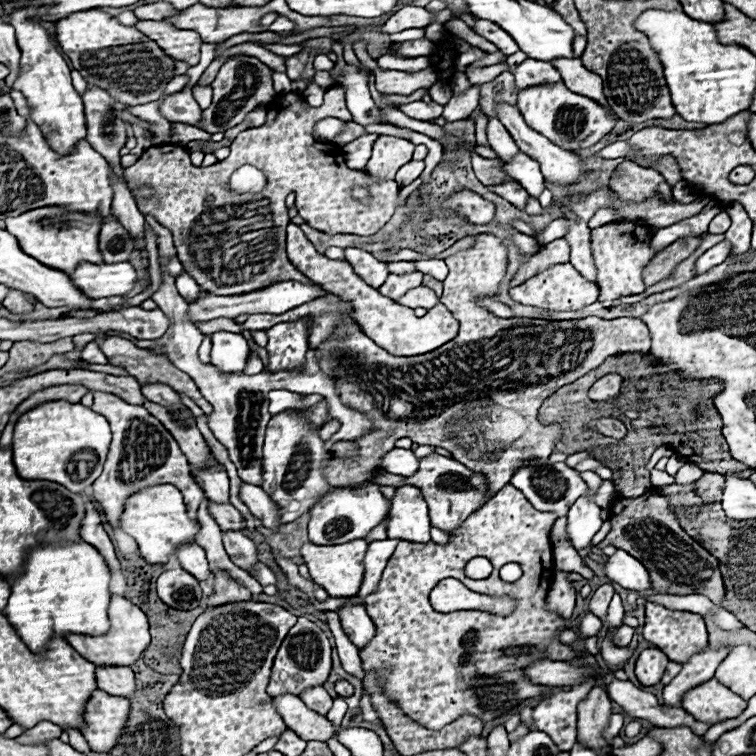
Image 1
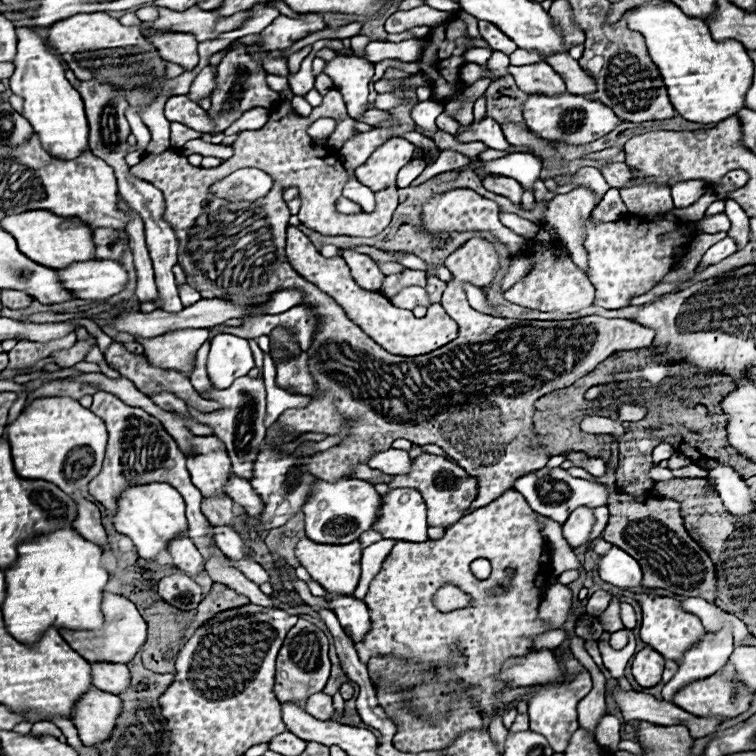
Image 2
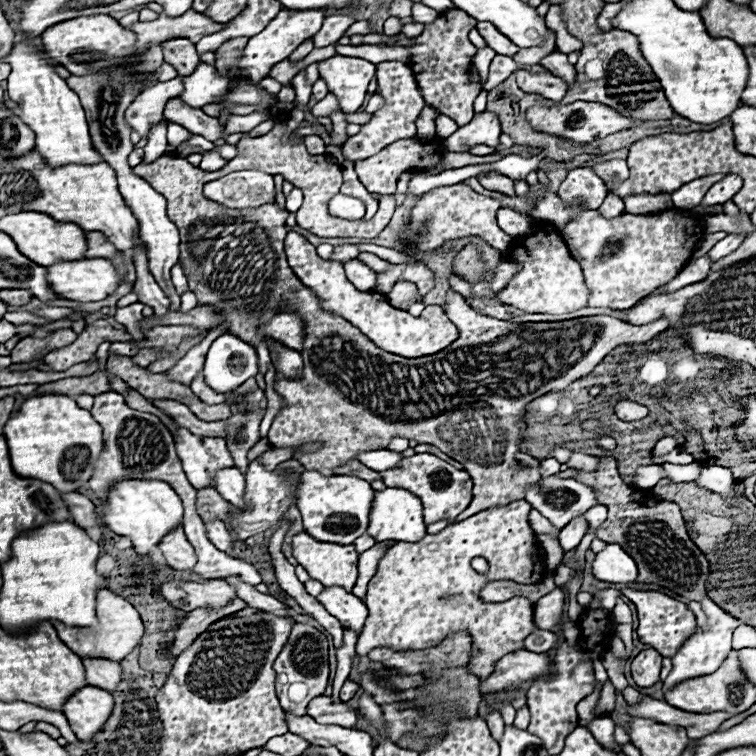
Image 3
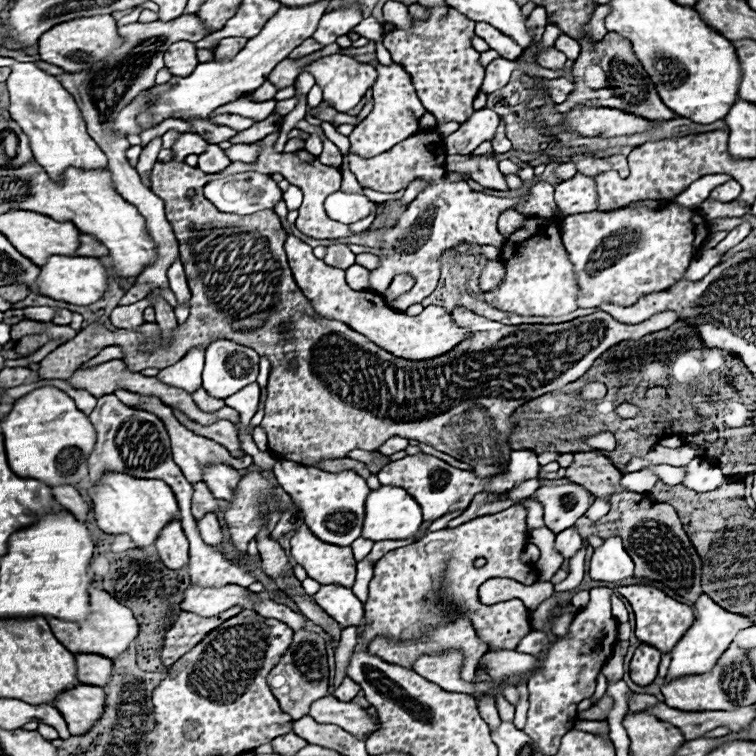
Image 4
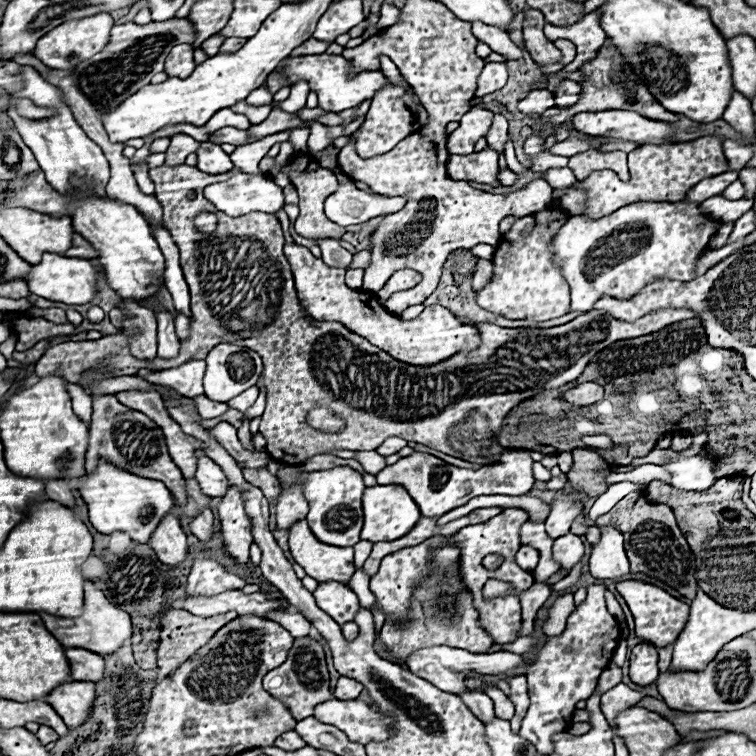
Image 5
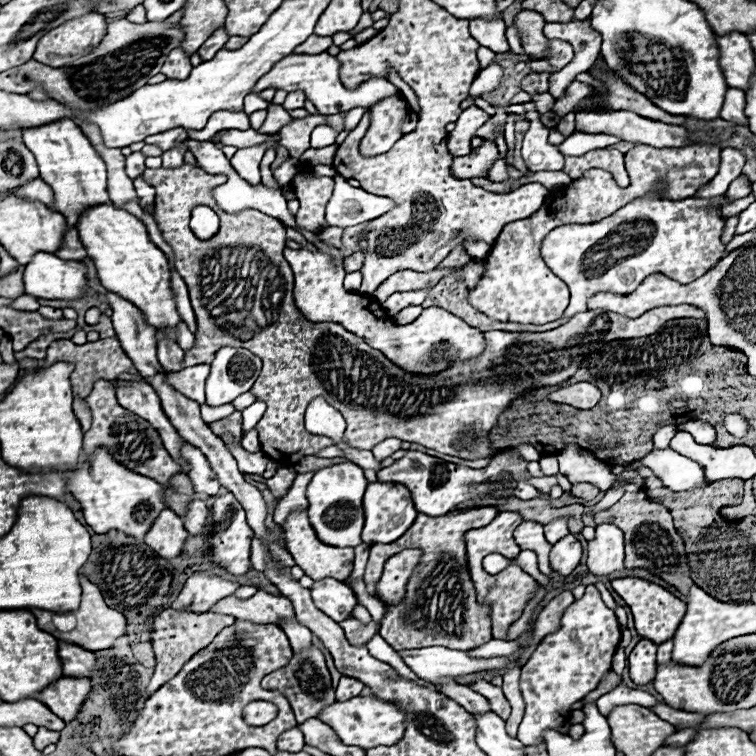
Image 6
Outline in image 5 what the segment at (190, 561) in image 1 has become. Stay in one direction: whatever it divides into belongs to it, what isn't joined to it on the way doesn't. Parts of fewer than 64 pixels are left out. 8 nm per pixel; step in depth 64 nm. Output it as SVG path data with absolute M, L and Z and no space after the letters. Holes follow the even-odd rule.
M168 512L154 530L154 534L150 536L148 544L164 564L174 566L182 562L188 544L186 544L186 532L180 526L180 518L174 512Z

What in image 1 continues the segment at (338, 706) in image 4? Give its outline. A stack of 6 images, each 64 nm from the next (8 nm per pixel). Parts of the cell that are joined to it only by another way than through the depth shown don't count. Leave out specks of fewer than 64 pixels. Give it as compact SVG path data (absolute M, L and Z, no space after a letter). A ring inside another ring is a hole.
M316 686L316 688L310 688L310 690L302 692L300 698L310 710L314 710L314 712L318 712L322 716L326 716L328 710L332 708L332 698L328 696L328 692L322 686Z

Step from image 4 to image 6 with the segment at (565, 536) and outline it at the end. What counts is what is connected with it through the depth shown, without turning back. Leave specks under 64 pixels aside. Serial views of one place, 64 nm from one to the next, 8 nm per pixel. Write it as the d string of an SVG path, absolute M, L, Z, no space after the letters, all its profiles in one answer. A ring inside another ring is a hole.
M568 534L566 538L558 540L554 546L552 546L552 552L550 552L550 566L556 574L560 576L568 576L580 562L582 558L582 544L572 536Z

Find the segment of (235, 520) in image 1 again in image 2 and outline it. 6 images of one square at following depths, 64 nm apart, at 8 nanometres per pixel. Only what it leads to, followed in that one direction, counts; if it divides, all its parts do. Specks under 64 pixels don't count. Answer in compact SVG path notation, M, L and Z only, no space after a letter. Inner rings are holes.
M210 496L210 498L202 498L202 514L206 516L206 520L212 526L224 524L230 526L234 522L234 512L232 512L232 504L230 498L226 496Z

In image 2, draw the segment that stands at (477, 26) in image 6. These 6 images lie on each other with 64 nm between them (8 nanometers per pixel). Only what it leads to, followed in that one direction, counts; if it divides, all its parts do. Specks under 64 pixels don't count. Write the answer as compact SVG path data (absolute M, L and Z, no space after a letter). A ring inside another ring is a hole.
M478 22L478 30L482 34L482 38L488 42L488 46L492 50L504 52L504 54L512 54L518 46L514 46L514 42L510 42L510 38L506 38L506 34L502 34L494 24L490 22Z

